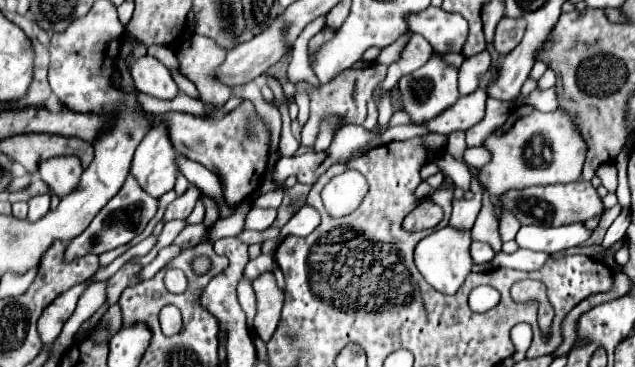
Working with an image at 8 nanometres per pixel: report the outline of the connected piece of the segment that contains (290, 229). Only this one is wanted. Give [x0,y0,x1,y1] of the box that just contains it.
[280,205,320,237]

